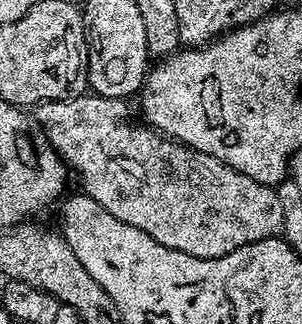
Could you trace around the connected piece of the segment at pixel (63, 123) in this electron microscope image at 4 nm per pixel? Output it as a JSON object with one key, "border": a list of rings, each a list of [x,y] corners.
{"border":[[[83,94],[67,100],[48,100],[37,105],[36,108],[37,123],[46,133],[46,139],[49,140],[50,145],[57,149],[58,155],[73,171],[74,168],[78,171],[78,176],[82,179],[83,186],[86,187],[83,188],[85,195],[91,196],[97,204],[104,206],[104,210],[108,210],[108,214],[112,214],[112,218],[120,218],[120,222],[124,222],[136,230],[144,230],[144,234],[148,234],[148,238],[156,238],[156,242],[160,242],[160,246],[168,246],[172,250],[180,250],[184,254],[192,254],[196,258],[220,258],[232,254],[232,250],[236,250],[240,246],[248,246],[252,242],[260,242],[264,238],[283,235],[284,206],[277,191],[271,185],[256,182],[256,178],[248,178],[248,174],[240,174],[240,170],[228,166],[220,158],[216,158],[212,154],[204,154],[187,144],[181,144],[179,140],[166,136],[165,133],[159,132],[157,128],[152,128],[145,122],[139,122],[137,119],[134,121],[130,117],[128,105],[126,100]]]}

